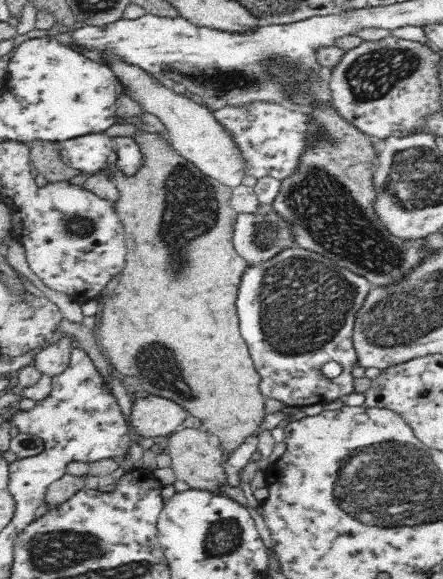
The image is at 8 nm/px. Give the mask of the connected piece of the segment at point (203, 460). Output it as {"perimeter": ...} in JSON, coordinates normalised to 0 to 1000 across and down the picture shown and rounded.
{"perimeter":[[[409,737],[375,755],[375,774],[386,788],[386,808],[402,829],[413,829],[429,838],[429,845],[470,846],[499,853],[499,838],[526,831],[524,819],[503,805],[506,789],[501,781],[488,777],[483,753],[458,737]]]}

